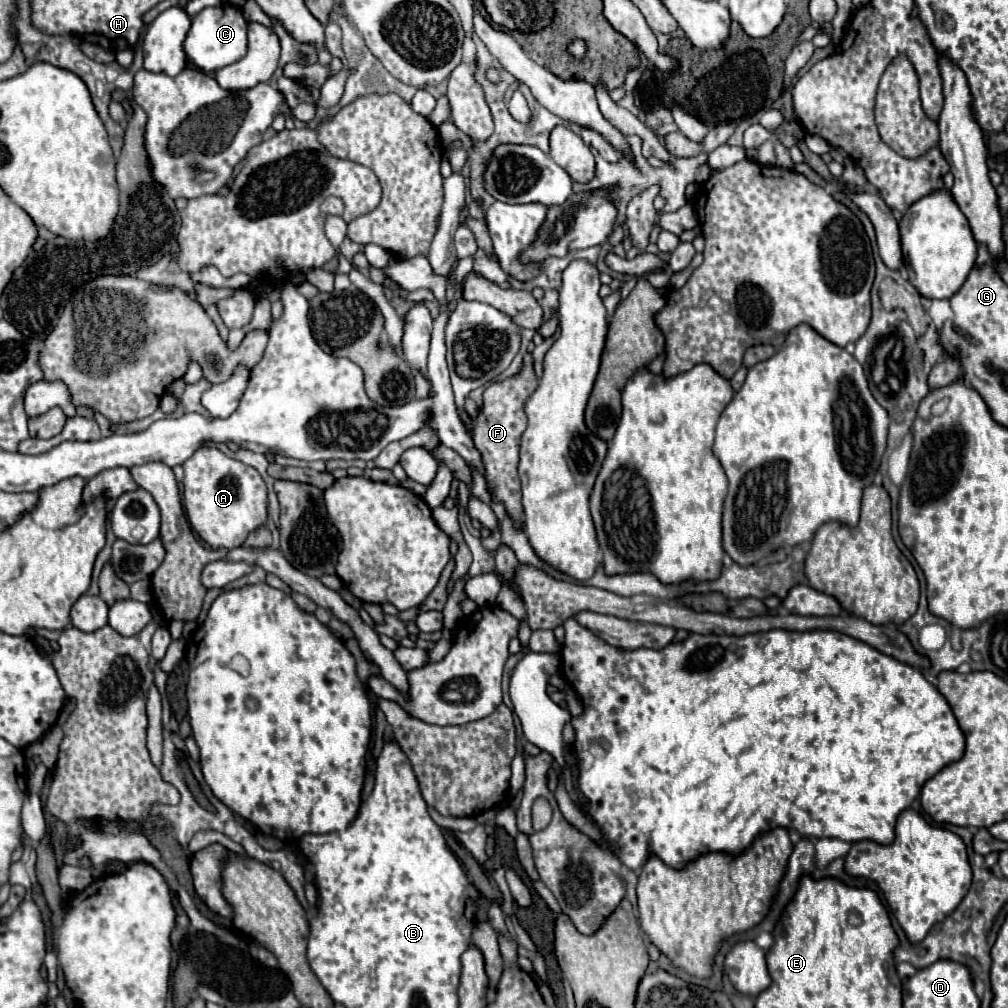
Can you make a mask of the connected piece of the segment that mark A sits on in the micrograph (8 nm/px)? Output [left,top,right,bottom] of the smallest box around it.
[184,447,268,549]

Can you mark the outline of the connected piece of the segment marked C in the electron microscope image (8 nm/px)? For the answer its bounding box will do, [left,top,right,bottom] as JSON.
[184,3,248,73]

